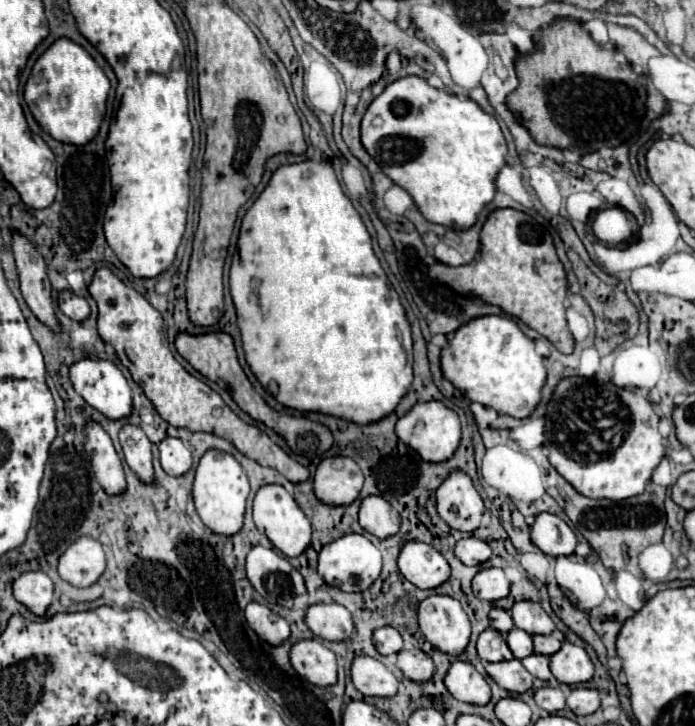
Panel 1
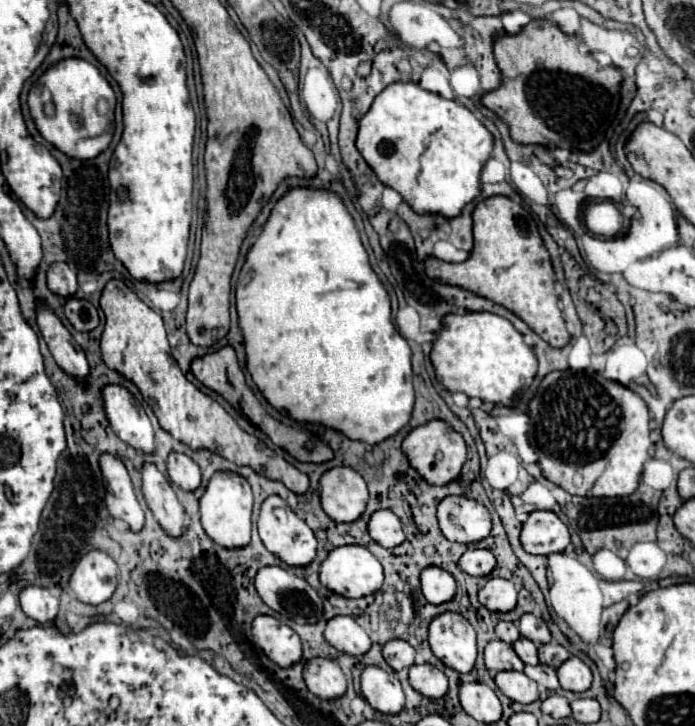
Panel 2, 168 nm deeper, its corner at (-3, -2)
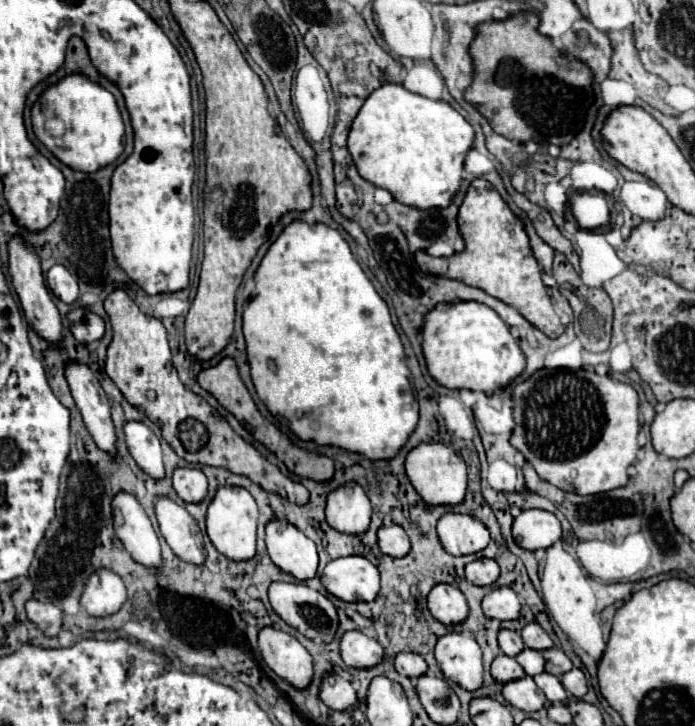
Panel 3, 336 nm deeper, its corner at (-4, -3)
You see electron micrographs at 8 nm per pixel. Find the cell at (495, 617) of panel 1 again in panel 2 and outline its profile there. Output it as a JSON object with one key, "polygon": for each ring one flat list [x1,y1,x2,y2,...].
{"polygon":[[499,621,497,627,495,627,495,633,497,633,497,637,499,637,501,641,505,641,505,643,515,643,515,639,521,637,517,625,511,623,511,621]]}

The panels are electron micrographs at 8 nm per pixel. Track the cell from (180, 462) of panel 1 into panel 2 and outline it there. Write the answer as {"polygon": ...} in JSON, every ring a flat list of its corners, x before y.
{"polygon":[[175,451,169,453,167,473,169,473,169,479,185,491,193,491,201,483,199,465,185,453,175,453]]}

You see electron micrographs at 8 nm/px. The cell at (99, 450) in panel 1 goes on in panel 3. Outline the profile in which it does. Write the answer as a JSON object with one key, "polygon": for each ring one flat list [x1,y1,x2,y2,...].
{"polygon":[[120,492,112,500,114,530,134,562,148,568,162,568,158,536,138,500,132,494]]}

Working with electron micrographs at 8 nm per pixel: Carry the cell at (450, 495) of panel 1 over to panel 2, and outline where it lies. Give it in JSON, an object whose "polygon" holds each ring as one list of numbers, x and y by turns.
{"polygon":[[449,495,437,507,437,519,449,541,477,543,491,531,491,515,485,505,467,495]]}

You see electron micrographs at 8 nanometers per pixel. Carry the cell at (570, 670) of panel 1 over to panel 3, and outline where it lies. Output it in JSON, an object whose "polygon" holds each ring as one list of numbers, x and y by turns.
{"polygon":[[572,668,570,672,566,672,562,676,562,684,564,688,574,696,574,698,582,698,586,694,586,678,584,678,584,672,580,668]]}

